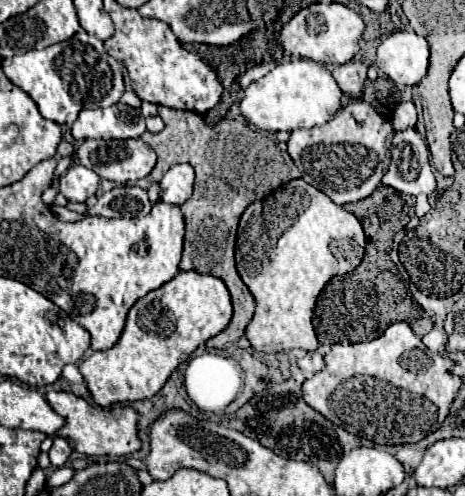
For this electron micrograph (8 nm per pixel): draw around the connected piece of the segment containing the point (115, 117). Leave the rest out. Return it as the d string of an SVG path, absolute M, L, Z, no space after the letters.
M124 103L106 109L82 109L72 125L74 139L132 139L144 131L142 113Z

